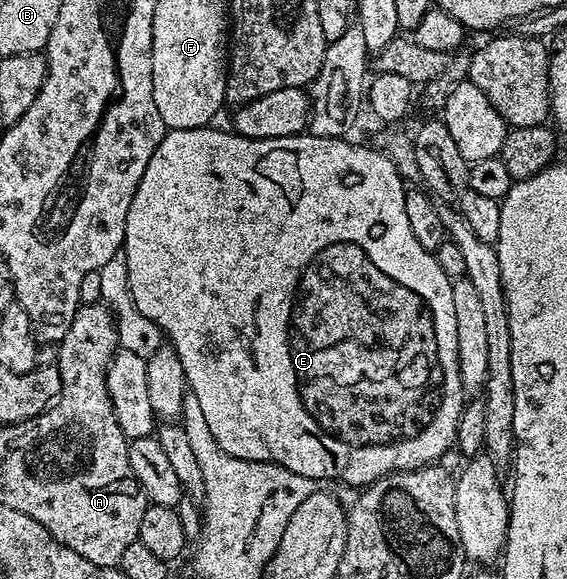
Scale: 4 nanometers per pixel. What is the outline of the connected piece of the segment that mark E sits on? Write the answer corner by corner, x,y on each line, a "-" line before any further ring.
206,127
206,128
204,128
204,129
170,129
170,130
168,130
168,132
166,132
166,134
165,134
165,137
164,137
164,139
163,139
163,140
161,140
161,142
160,142
160,143
159,143
159,147
155,147
155,155
151,155
151,163
147,163
147,171
143,171
143,179
139,179
139,187
138,187
138,188
137,188
137,190
136,190
136,191
135,191
135,199
131,199
131,211
127,211
127,223
126,223
126,224
125,224
125,244
124,244
124,246
123,246
123,252
124,252
124,254
125,254
125,262
126,262
126,263
127,263
127,283
128,283
128,284
129,284
129,290
130,290
130,291
131,291
131,299
135,299
135,307
139,307
139,311
143,311
143,315
147,315
147,319
151,319
151,323
155,323
155,324
156,324
156,325
158,325
158,327
160,327
160,328
161,328
161,331
162,331
162,334
164,334
164,336
165,336
165,337
166,337
166,338
167,338
167,341
168,341
168,344
170,344
170,345
172,345
172,346
173,346
173,350
174,350
174,351
175,351
175,352
176,352
176,353
177,353
177,354
178,354
178,355
179,355
179,363
183,363
183,371
184,371
184,372
185,372
185,384
186,384
186,386
187,386
187,389
188,389
188,392
190,392
190,393
193,393
193,394
194,394
194,395
195,395
195,399
199,399
199,411
200,411
200,412
201,412
201,414
202,414
202,415
203,415
203,419
207,419
207,427
211,427
211,435
215,435
215,443
219,443
219,447
223,447
223,451
227,451
227,455
235,455
235,456
236,456
236,457
238,457
238,458
239,458
239,459
247,459
247,460
248,460
248,461
273,461
273,462
275,462
275,464
276,464
276,465
282,465
282,466
283,466
283,467
287,467
287,471
295,471
295,475
307,475
307,479
315,479
315,480
316,480
316,481
318,481
318,483
321,483
321,482
325,482
325,481
342,481
342,483
343,483
343,484
345,484
345,485
357,485
357,486
356,486
356,487
364,487
364,486
366,486
366,485
372,485
372,484
373,484
373,482
374,482
374,481
377,481
377,480
378,480
378,479
379,479
379,478
380,478
380,477
386,477
386,476
387,476
387,475
388,475
388,474
389,474
389,473
400,473
400,472
402,472
402,471
404,471
404,470
406,470
406,469
421,469
421,468
423,468
423,466
425,466
425,465
432,465
432,464
434,464
434,463
437,463
437,462
440,462
440,461
441,461
441,460
442,460
442,458
441,458
441,456
443,456
443,455
444,455
444,453
445,453
445,452
447,452
447,451
448,451
448,449
449,449
449,448
450,448
450,449
451,449
451,450
452,450
452,449
453,449
453,448
454,448
454,445
455,445
455,442
456,442
456,439
457,439
457,424
458,424
458,423
459,423
459,419
460,419
460,418
461,418
461,410
462,410
462,408
463,408
463,406
464,406
464,405
465,405
465,404
466,404
466,401
467,401
467,394
466,394
466,392
465,392
465,390
464,390
464,389
462,389
462,387
461,387
461,380
460,380
460,379
459,379
459,351
458,351
458,350
457,350
457,336
456,336
456,335
455,335
455,307
454,307
454,306
453,306
453,304
452,304
452,303
451,303
451,287
452,287
452,286
453,286
453,281
452,281
452,280
450,280
450,277
448,277
448,275
447,275
447,274
444,274
444,273
443,273
443,268
442,268
442,267
439,267
439,263
437,263
437,262
436,262
436,259
435,259
435,257
434,257
434,254
433,254
433,253
432,253
432,252
430,252
430,250
428,250
428,249
424,249
424,247
423,247
423,246
422,246
422,245
421,245
421,244
419,244
419,239
415,239
415,235
411,235
411,222
409,222
409,221
408,221
408,220
407,220
407,211
406,211
406,209
405,209
405,208
404,208
404,207
403,207
403,199
404,199
404,198
405,198
405,191
406,191
406,188
407,188
407,185
406,185
406,182
405,182
405,181
404,181
404,180
403,180
403,178
402,178
402,175
401,175
401,173
400,173
400,172
399,172
399,170
398,170
398,169
397,169
397,168
396,168
396,167
395,167
395,163
394,163
394,162
393,162
393,161
392,161
392,159
390,159
390,157
389,157
389,156
387,156
387,154
386,154
386,153
384,153
384,152
383,152
383,151
382,151
382,150
381,150
381,149
380,149
380,148
377,148
377,149
368,149
368,147
367,147
367,146
365,146
365,145
352,145
352,143
351,143
351,142
349,142
349,139
342,139
342,138
340,138
340,137
314,137
314,136
312,136
312,135
298,135
298,136
296,136
296,137
280,137
280,138
279,138
279,139
247,139
247,138
246,138
246,137
241,137
241,136
240,136
240,135
239,135
239,134
237,134
237,133
234,133
234,132
232,132
232,131
226,131
226,133
224,133
224,131
223,131
223,130
221,130
221,129
213,129
213,128
214,128
214,127

